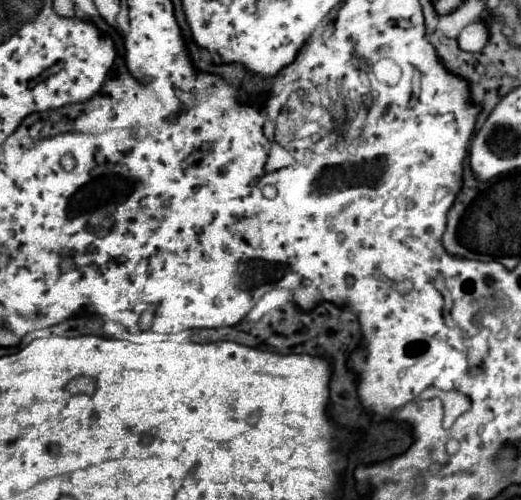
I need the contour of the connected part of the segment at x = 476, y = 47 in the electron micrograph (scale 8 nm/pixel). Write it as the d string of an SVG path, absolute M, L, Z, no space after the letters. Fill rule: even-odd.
M477 21L464 28L460 33L457 39L459 47L467 52L479 52L486 44L486 42L476 41L480 36L488 40L489 32L483 22Z

